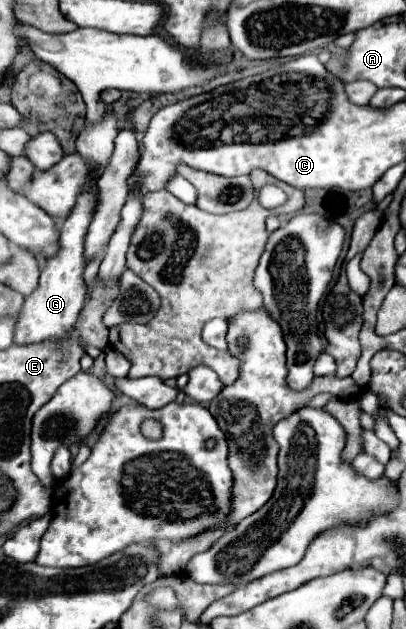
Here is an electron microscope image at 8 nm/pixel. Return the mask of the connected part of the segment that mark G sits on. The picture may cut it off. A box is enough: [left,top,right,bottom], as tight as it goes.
[16,190,94,344]

